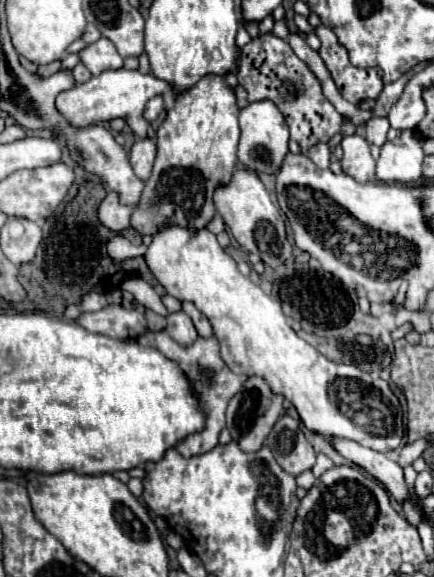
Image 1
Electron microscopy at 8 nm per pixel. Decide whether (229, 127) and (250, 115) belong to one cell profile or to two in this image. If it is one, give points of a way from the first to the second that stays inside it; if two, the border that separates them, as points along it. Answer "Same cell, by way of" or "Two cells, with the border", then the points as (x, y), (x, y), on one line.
Two cells, with the border (239, 166), (237, 150), (241, 133), (238, 119), (240, 111)

